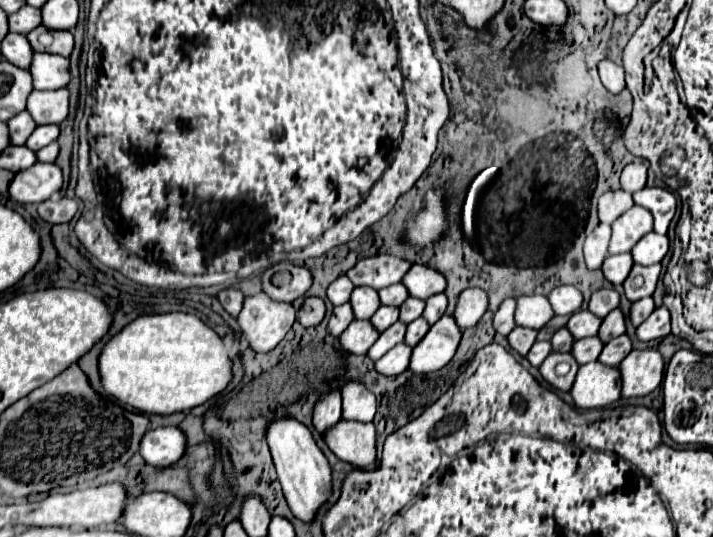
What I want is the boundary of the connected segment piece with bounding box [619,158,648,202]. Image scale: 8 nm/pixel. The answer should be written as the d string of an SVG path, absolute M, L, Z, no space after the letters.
M640 158L622 170L619 190L628 192L632 196L632 202L634 202L633 193L646 186L646 172L648 172L648 164L646 160L640 160Z

